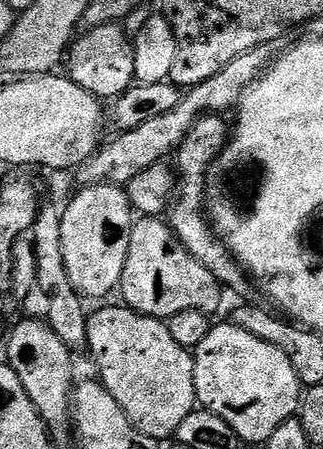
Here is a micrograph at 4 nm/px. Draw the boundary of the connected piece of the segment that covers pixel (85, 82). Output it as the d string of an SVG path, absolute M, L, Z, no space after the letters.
M118 23L86 29L83 34L83 37L81 34L68 50L70 80L84 87L84 91L88 91L96 98L117 99L121 97L135 84L133 40Z

